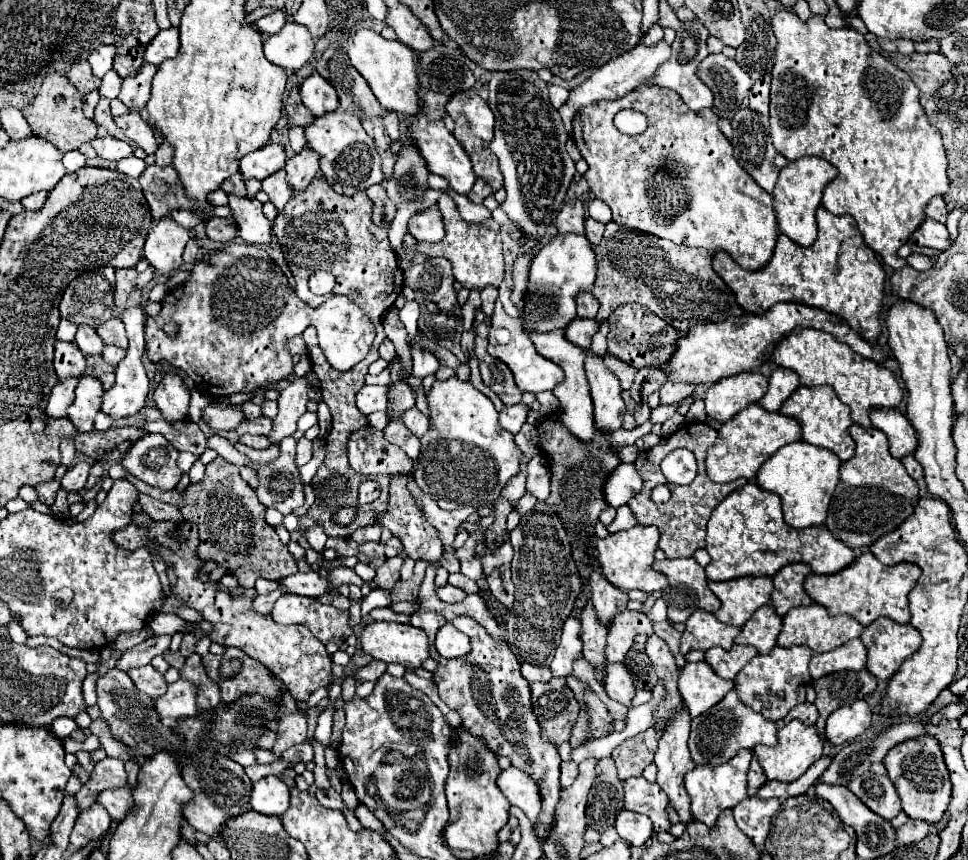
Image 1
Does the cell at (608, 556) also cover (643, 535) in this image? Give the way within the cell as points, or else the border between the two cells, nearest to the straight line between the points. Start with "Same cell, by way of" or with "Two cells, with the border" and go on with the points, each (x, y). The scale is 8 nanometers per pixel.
Same cell, by way of (625, 545)

